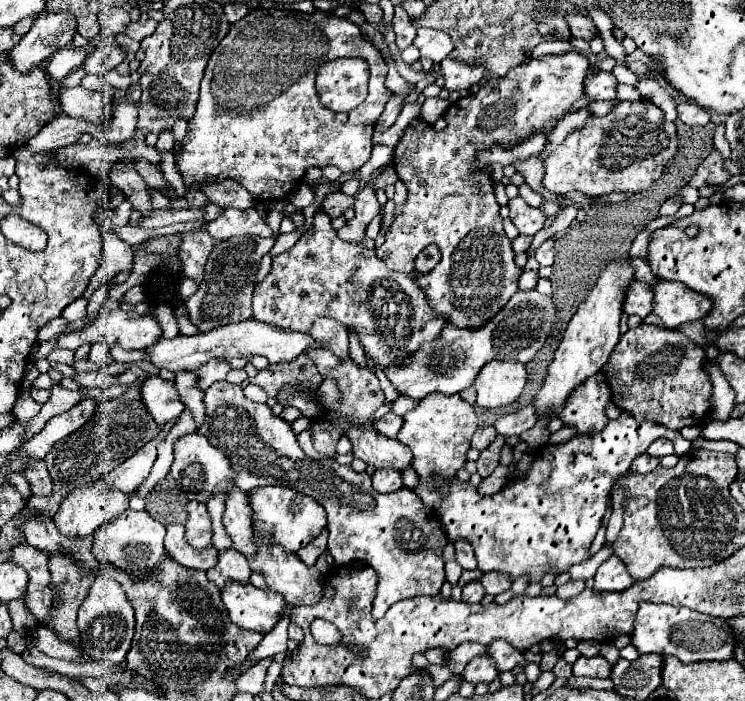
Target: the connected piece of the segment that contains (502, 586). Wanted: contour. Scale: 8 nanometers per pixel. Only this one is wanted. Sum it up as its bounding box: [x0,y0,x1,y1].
[481,571,513,595]

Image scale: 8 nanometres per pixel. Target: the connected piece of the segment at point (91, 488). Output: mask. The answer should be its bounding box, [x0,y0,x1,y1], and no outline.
[53,483,129,537]

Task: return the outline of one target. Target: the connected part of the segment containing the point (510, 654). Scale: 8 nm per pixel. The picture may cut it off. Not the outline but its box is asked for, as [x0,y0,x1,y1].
[487,639,527,671]

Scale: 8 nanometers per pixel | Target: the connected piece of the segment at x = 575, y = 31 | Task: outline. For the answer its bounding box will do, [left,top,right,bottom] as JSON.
[567,13,595,41]

